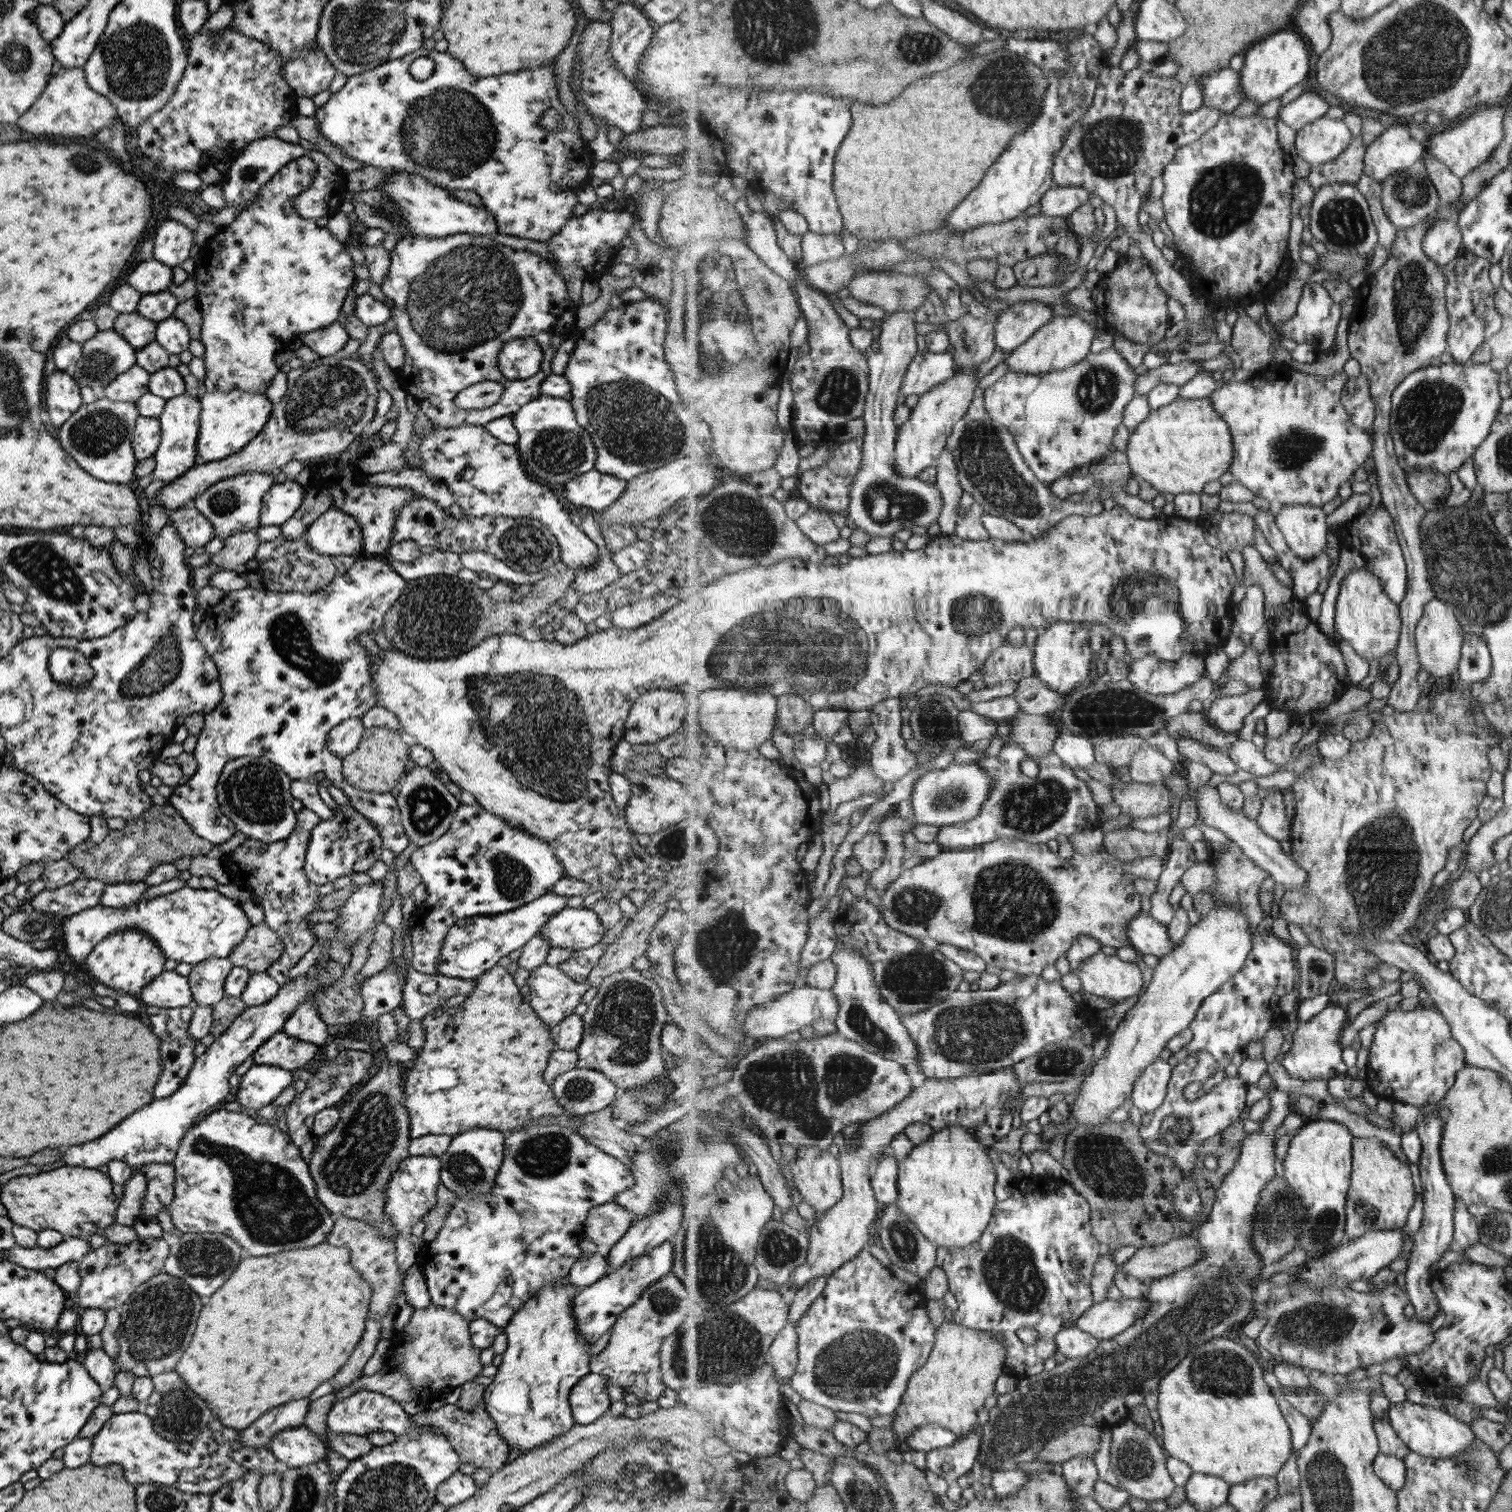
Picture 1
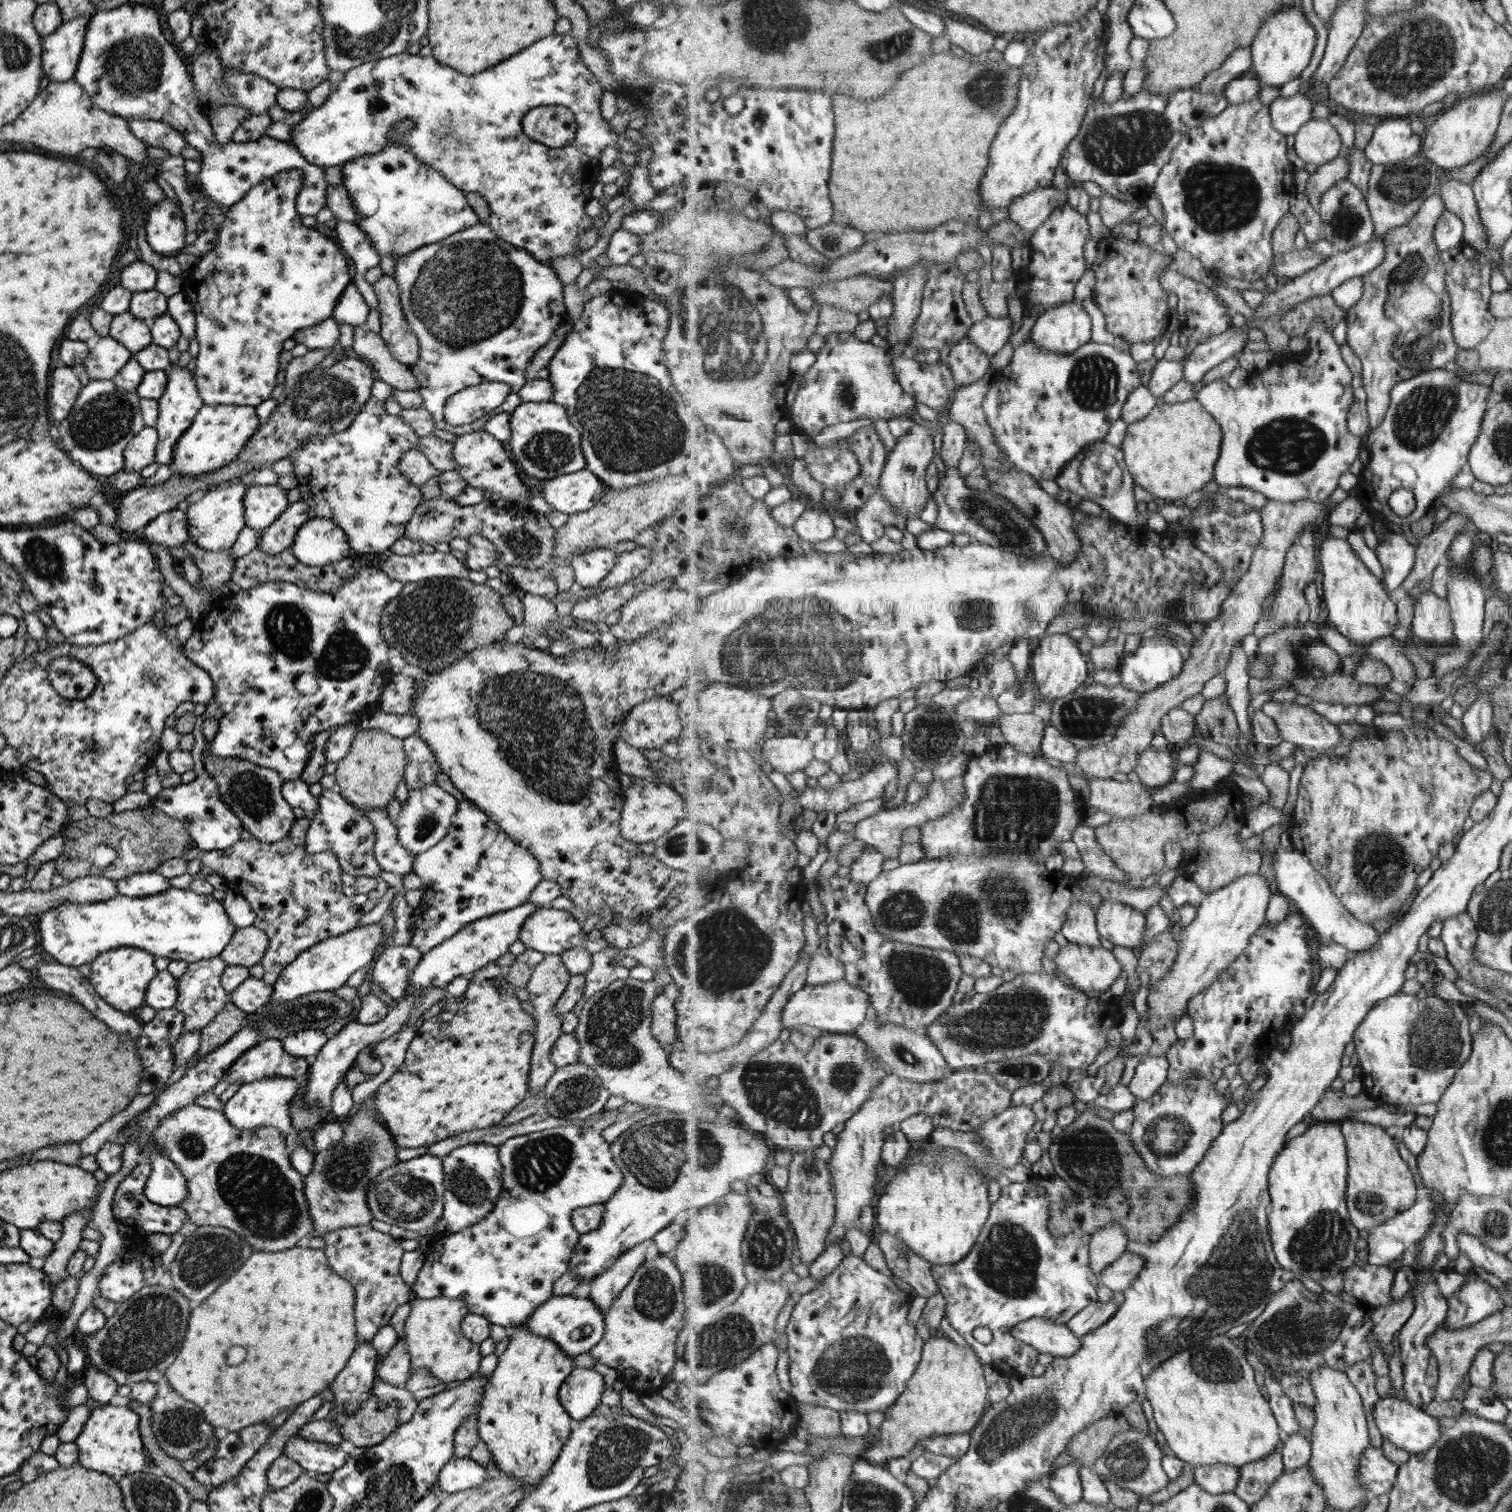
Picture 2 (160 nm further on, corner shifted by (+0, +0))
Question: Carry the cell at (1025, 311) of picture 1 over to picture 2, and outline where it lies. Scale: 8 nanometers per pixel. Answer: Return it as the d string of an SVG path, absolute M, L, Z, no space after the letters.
M986 316L975 322L967 335L972 344L992 357L995 352L999 352L1009 342L1011 330L1013 330L1013 322L1008 316L1005 318Z

